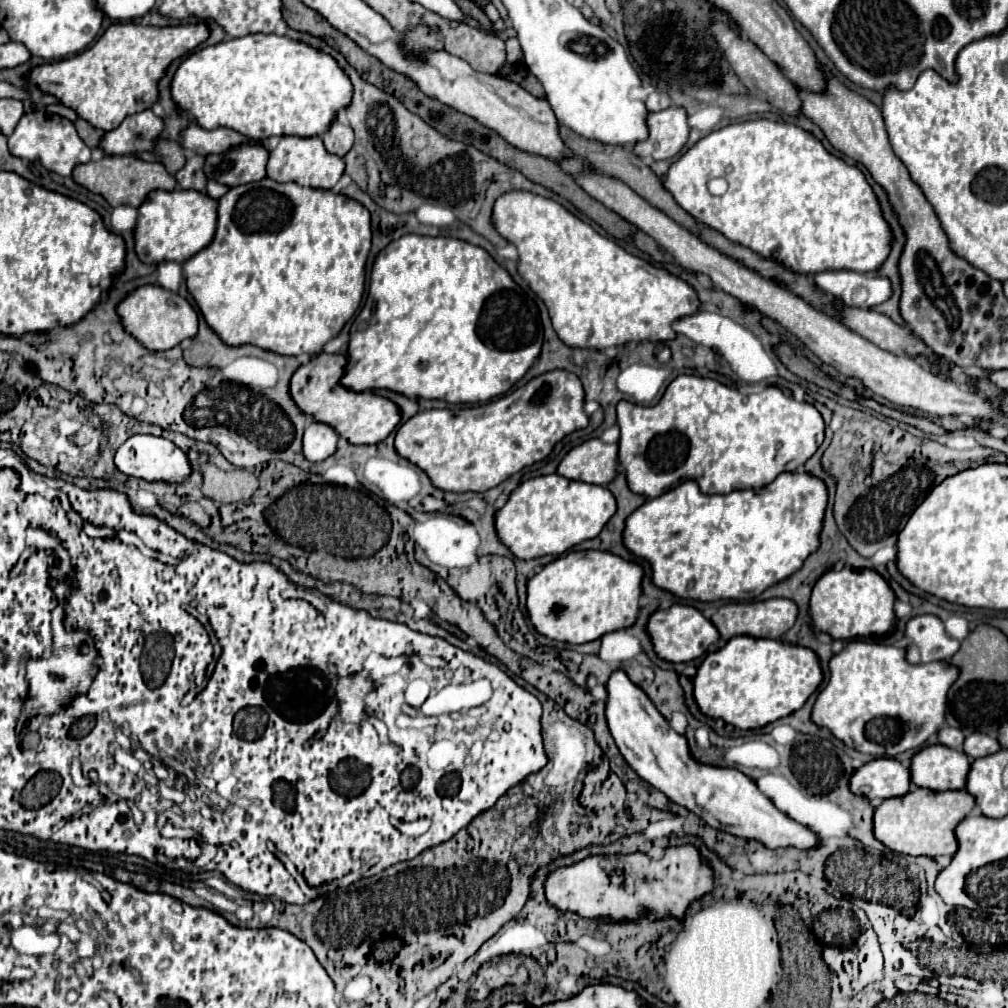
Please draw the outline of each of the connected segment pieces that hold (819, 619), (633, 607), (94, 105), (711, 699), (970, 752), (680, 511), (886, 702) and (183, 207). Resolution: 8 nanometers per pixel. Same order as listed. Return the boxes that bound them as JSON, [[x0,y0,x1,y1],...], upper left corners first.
[[809,568,895,640],[527,550,643,644],[27,24,209,132],[693,636,821,730],[963,732,1001,758],[623,470,827,602],[811,642,957,756],[135,190,217,264]]

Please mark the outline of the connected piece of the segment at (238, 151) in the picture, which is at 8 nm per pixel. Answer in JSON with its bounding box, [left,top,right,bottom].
[203,146,269,186]

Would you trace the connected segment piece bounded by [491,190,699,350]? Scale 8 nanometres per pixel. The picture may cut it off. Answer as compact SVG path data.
M525 190L505 192L493 204L491 222L505 240L515 244L519 252L517 270L521 278L545 302L553 330L567 346L599 350L609 346L623 346L633 340L665 342L675 338L671 322L681 316L693 314L699 306L695 290L683 280L625 252L617 242L601 236L587 222L573 216L551 198L543 198Z

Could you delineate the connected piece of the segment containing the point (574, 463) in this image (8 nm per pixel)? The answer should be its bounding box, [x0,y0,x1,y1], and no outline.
[557,438,617,486]

